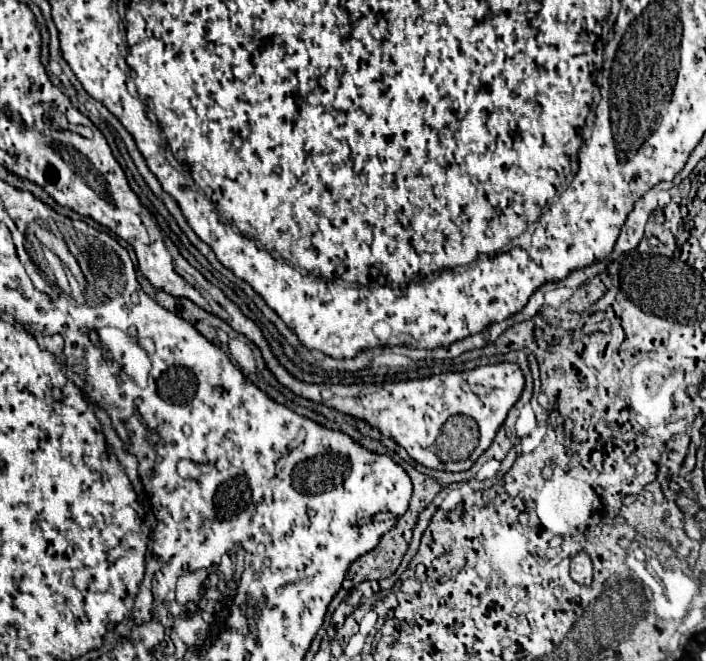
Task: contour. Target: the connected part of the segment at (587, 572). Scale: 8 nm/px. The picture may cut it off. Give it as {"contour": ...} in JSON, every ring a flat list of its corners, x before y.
{"contour":[[578,553,572,557,570,563,570,575,576,583,580,585,590,585,592,583,592,559,588,553]]}

